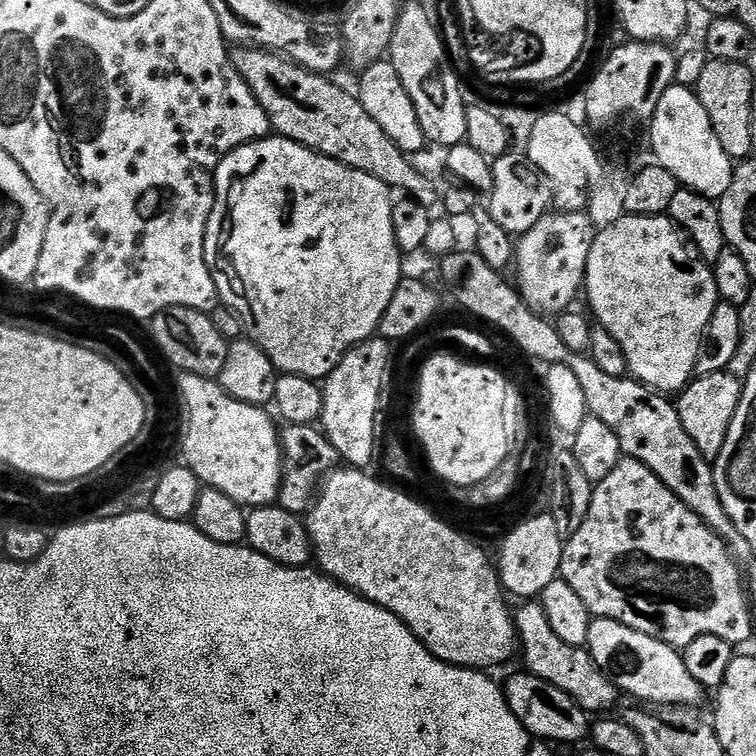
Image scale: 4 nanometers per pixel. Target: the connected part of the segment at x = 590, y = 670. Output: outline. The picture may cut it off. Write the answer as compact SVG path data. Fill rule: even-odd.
M538 602L521 604L524 605L520 609L515 609L514 619L518 652L521 657L524 655L523 667L526 671L550 682L550 686L558 686L558 690L570 694L570 698L574 698L574 702L578 702L578 706L582 706L586 713L611 713L615 709L612 707L618 704L618 689L611 676L598 666L598 662L594 662L587 647L570 646L567 642L562 642L558 634L554 634L546 618L546 610L542 610Z

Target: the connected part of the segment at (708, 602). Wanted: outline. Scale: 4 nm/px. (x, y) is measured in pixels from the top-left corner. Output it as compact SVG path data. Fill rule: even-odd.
M622 458L618 466L614 466L614 471L593 487L590 514L586 514L586 522L578 526L578 534L564 541L559 579L564 580L577 592L578 598L582 598L582 603L593 618L613 620L622 626L630 626L630 630L638 630L642 634L662 641L663 644L668 644L671 648L682 650L690 646L694 638L703 636L722 638L727 644L733 646L744 644L751 638L752 612L748 609L748 596L744 593L744 580L740 577L740 571L742 571L741 565L733 560L732 553L725 546L723 538L714 534L714 530L710 530L710 526L706 526L706 522L702 522L702 518L694 514L694 510L687 508L650 469L642 466L642 462Z

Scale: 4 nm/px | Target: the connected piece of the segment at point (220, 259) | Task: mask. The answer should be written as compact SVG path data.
M279 134L269 135L263 140L252 140L222 158L216 168L216 201L208 219L204 239L206 266L214 278L217 297L240 317L247 339L253 340L281 373L323 381L325 376L332 373L334 366L342 362L342 358L351 348L377 335L380 319L386 314L386 306L390 306L390 298L394 298L394 290L398 290L402 279L402 253L394 238L393 199L393 193L378 178L362 170L354 170L334 158L315 152L304 144L287 140Z

